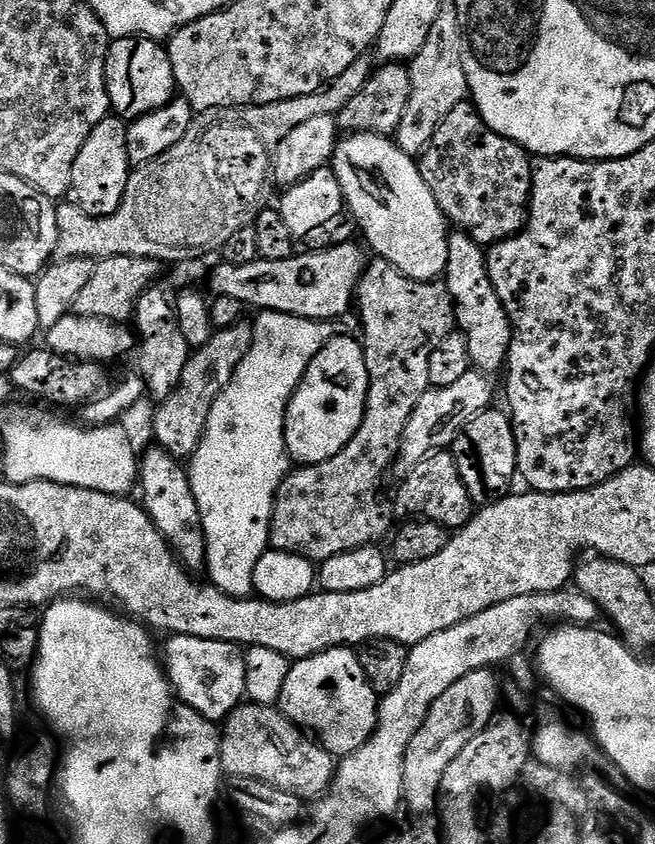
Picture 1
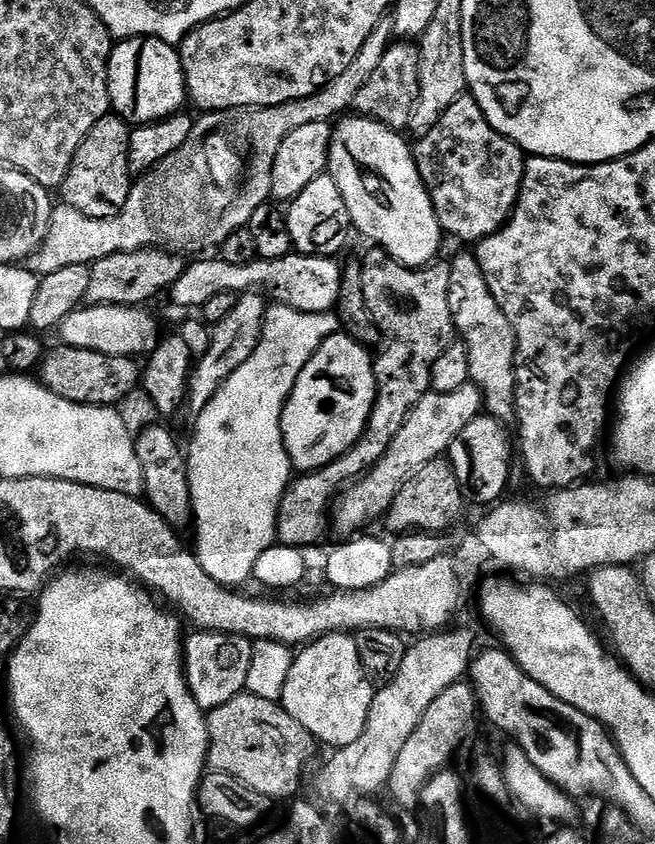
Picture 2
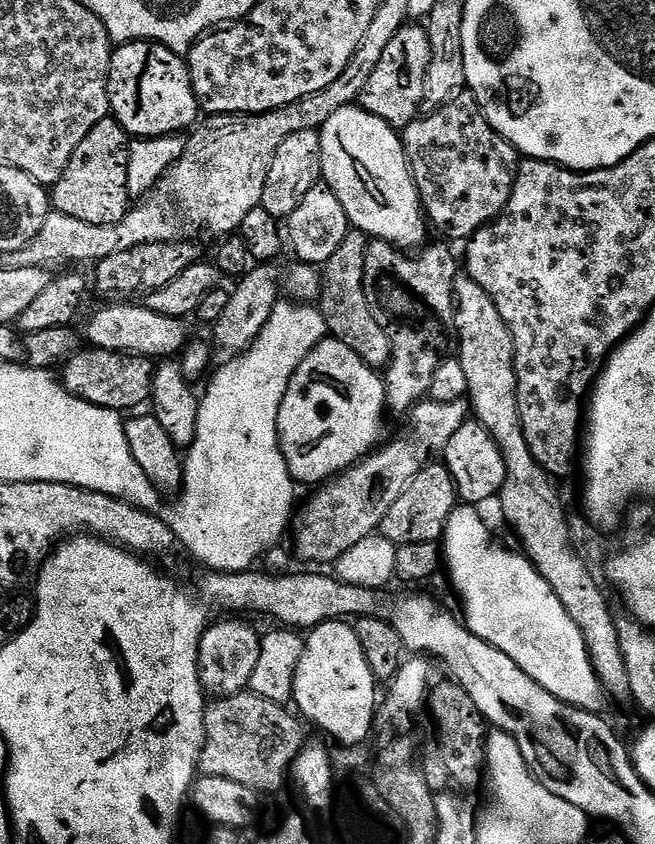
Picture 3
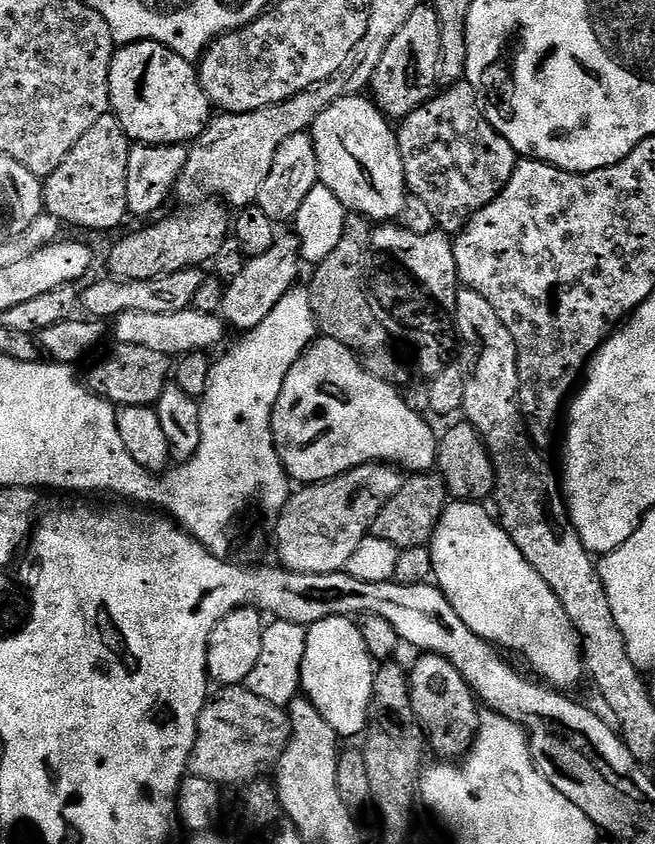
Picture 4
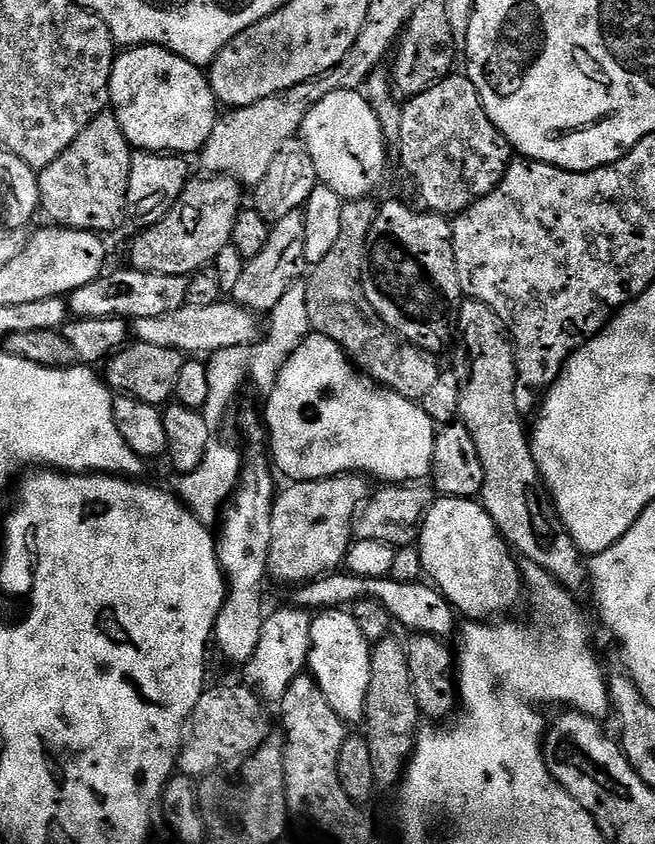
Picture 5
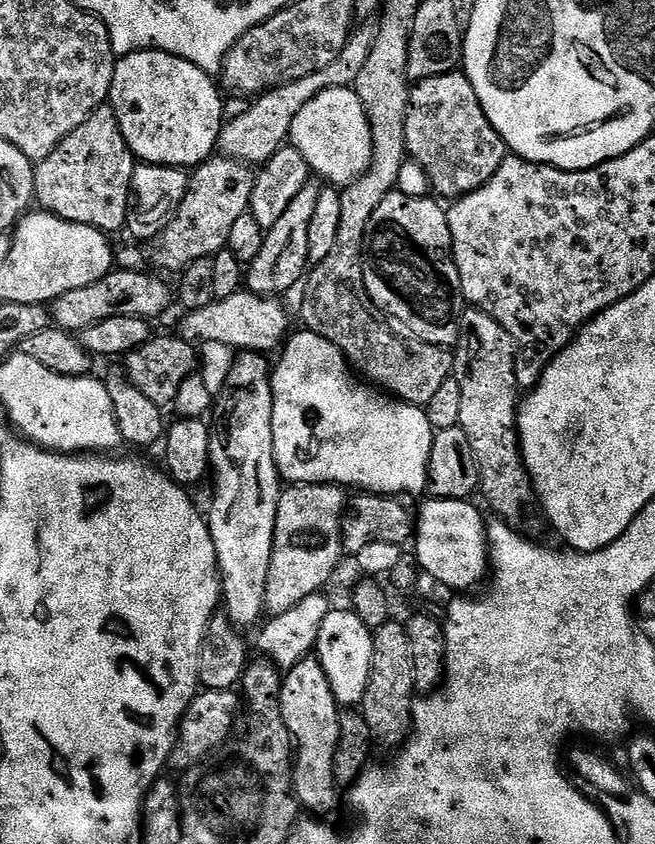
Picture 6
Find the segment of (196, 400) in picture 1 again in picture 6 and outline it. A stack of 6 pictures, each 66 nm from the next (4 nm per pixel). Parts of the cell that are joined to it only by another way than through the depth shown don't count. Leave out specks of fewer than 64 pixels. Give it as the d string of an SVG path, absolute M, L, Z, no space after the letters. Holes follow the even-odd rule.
M316 182L302 186L302 190L294 197L294 202L290 202L290 207L283 212L282 218L278 218L278 222L274 222L274 226L265 231L262 251L246 268L247 291L256 296L280 298L305 279L310 268L310 218L314 218L321 191L321 185Z

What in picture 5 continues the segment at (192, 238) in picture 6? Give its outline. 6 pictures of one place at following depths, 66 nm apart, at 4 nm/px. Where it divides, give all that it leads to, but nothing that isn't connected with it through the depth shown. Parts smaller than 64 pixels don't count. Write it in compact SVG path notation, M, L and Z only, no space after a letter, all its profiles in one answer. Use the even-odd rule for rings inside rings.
M212 174L204 179L208 180L189 179L178 202L174 202L174 206L166 214L166 218L162 218L162 222L136 234L140 236L136 236L132 240L131 267L146 274L178 274L191 277L192 273L199 272L201 268L207 268L215 262L222 249L232 242L234 218L238 218L241 207L245 203L245 189L236 177L227 174Z

